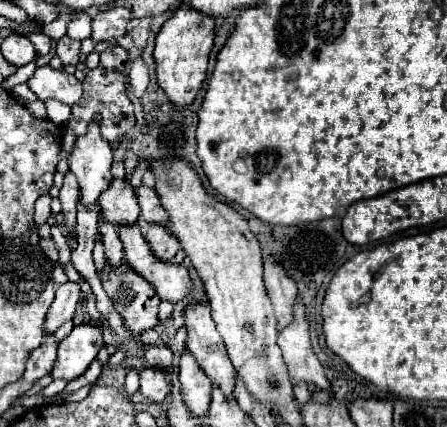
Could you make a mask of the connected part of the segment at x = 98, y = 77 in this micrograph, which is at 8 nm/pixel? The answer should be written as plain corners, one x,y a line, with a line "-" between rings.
112,44
104,52
100,52
100,64
86,74
86,78
82,82
84,94
72,106
72,116
66,124
74,132
74,136
86,134
88,124
94,122
96,114
100,114
100,122
98,122
100,134
110,144
122,142
124,136
136,126
134,106
132,106
132,102
128,98
128,92
126,92
126,70
128,70
128,52
122,46

